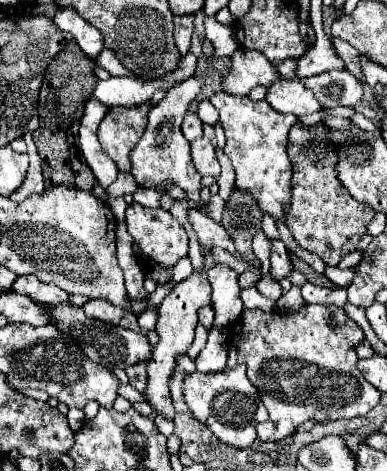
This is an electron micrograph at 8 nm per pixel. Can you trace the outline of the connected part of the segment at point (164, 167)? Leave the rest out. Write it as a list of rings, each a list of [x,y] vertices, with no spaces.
[[[190,77],[190,79],[182,81],[180,85],[176,85],[174,89],[170,89],[160,103],[150,107],[146,131],[144,131],[142,139],[138,141],[138,145],[134,147],[134,151],[130,153],[130,163],[132,163],[130,173],[134,175],[134,179],[140,187],[158,187],[160,183],[170,181],[172,185],[184,189],[186,199],[198,203],[198,209],[208,215],[210,211],[200,197],[200,189],[202,189],[200,179],[202,177],[194,169],[194,163],[190,159],[190,145],[182,137],[182,131],[180,131],[182,115],[188,111],[188,103],[198,95],[198,91],[200,91],[198,79]]]

